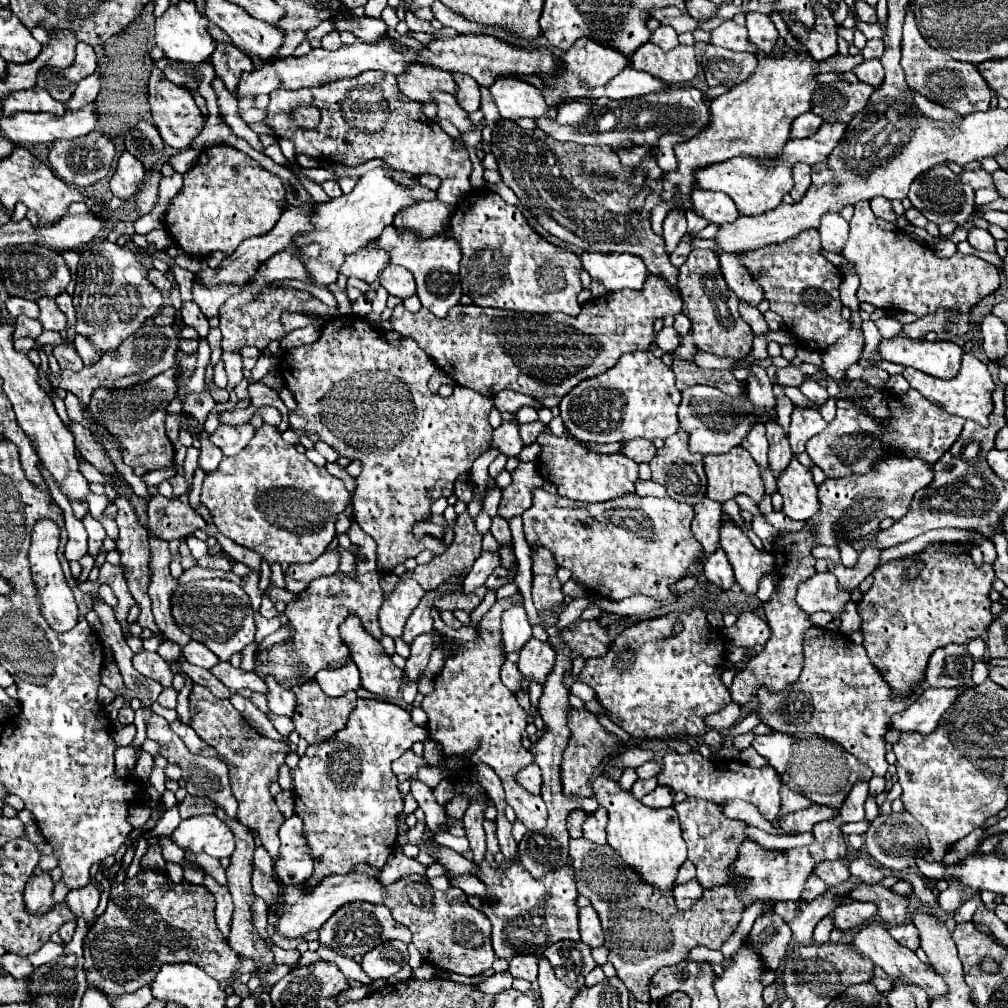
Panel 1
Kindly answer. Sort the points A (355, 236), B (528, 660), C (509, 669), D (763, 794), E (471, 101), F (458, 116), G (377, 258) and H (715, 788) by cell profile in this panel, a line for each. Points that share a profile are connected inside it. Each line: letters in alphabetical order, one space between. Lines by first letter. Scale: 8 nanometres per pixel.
A
B
C
D H
E
F
G

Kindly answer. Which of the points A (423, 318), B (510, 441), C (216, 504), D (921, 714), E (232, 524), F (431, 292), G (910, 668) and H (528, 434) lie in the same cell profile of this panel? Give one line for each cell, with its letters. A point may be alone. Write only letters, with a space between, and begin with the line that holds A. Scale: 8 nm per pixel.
A
B
C E
D
F
G
H

